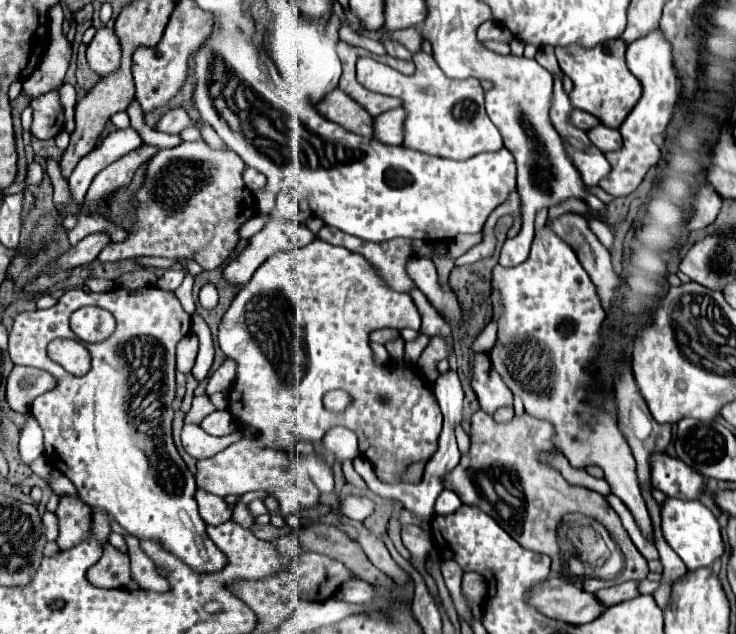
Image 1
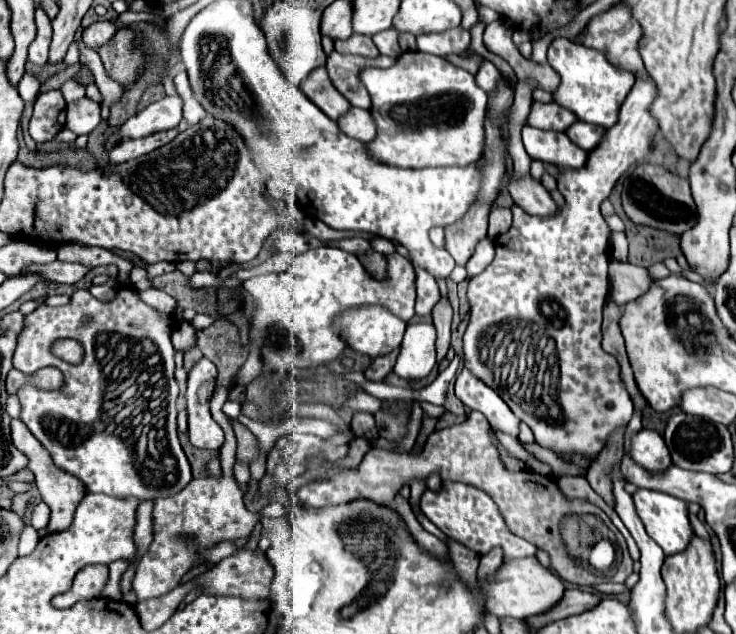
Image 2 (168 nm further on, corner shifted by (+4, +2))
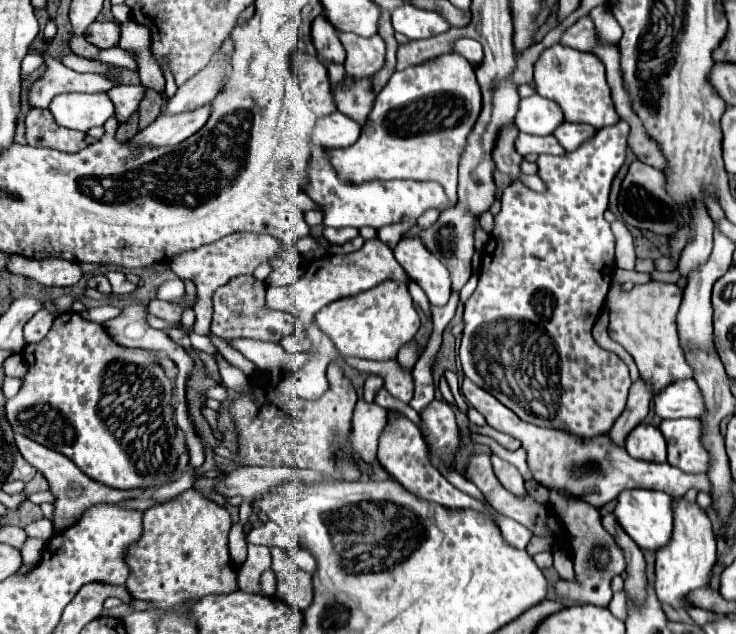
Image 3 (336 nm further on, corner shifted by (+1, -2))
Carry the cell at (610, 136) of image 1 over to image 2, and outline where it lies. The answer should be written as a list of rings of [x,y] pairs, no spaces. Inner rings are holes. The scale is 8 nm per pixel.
[[[577,121],[573,123],[565,133],[569,133],[569,139],[573,143],[577,143],[581,149],[585,151],[591,151],[599,145],[599,141],[603,139],[605,135],[605,129],[599,127],[599,125],[593,125],[593,123],[585,123],[585,121]]]

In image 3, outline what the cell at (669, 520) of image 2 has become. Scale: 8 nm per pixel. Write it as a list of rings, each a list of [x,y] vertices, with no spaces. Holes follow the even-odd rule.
[[[628,489],[616,497],[616,509],[614,509],[616,521],[620,521],[620,527],[636,541],[642,549],[660,549],[670,541],[672,535],[672,497],[664,491],[648,491],[648,489]]]

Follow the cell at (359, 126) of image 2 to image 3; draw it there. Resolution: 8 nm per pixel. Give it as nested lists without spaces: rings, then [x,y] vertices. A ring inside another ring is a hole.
[[[336,111],[316,121],[314,129],[310,131],[310,143],[326,149],[350,147],[360,137],[360,129],[362,127],[356,121]]]

